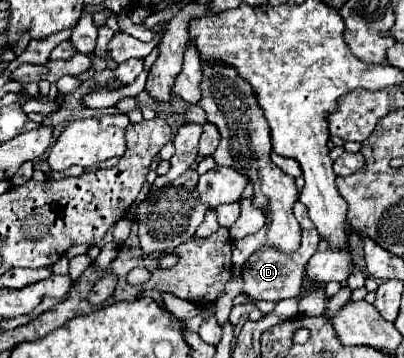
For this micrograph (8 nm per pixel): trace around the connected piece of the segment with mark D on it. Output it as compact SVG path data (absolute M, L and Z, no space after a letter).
M302 202L294 204L294 216L300 224L300 232L302 232L302 242L300 248L294 254L282 254L278 250L274 250L272 246L264 246L260 250L256 250L248 262L242 268L242 278L244 278L244 288L242 292L248 294L254 300L284 300L284 298L294 298L298 296L300 288L302 288L302 280L304 280L304 268L308 264L308 260L312 258L312 254L318 248L320 236L314 228L314 224L310 224L310 218L306 216L306 206Z

